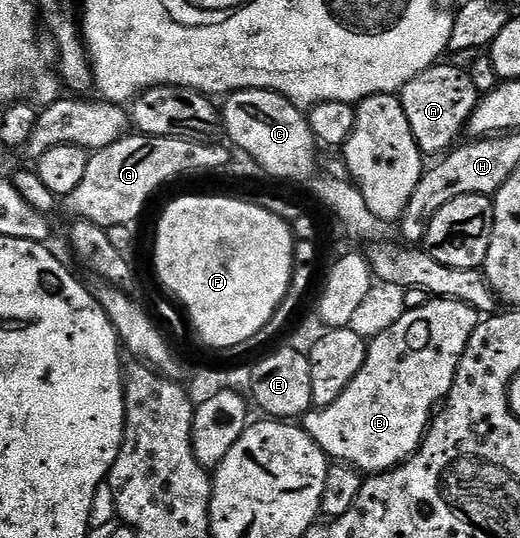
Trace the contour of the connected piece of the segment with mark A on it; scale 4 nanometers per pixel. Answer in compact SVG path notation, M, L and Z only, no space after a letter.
M442 65L429 66L400 91L404 116L408 116L412 136L426 156L441 156L447 153L463 137L461 134L469 127L472 112L480 101L480 95L463 67Z

